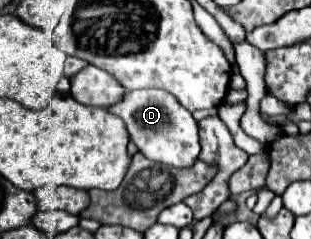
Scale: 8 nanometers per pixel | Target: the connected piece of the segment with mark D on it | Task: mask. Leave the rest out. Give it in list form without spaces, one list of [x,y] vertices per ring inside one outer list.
[[[163,89],[127,91],[119,103],[109,107],[109,111],[123,119],[129,139],[147,159],[179,169],[191,167],[197,161],[197,155],[201,151],[197,121],[193,119],[191,111],[187,111],[175,97],[171,97],[171,93],[165,93]]]

